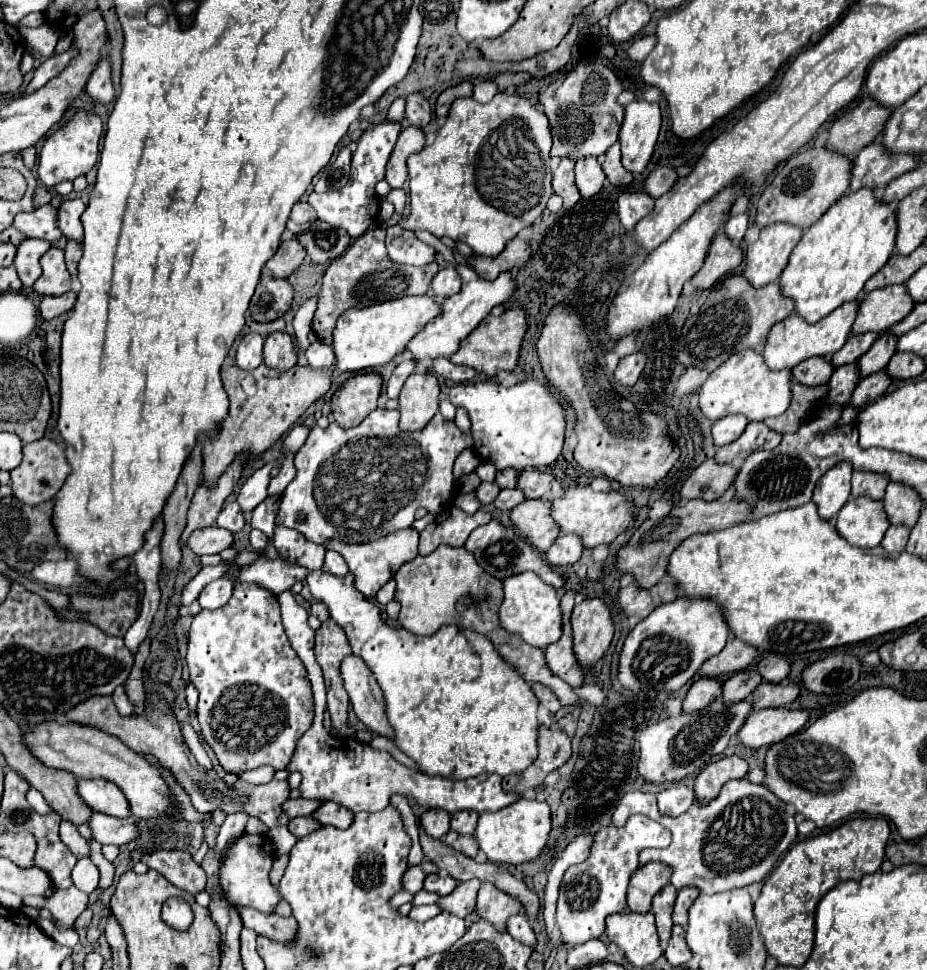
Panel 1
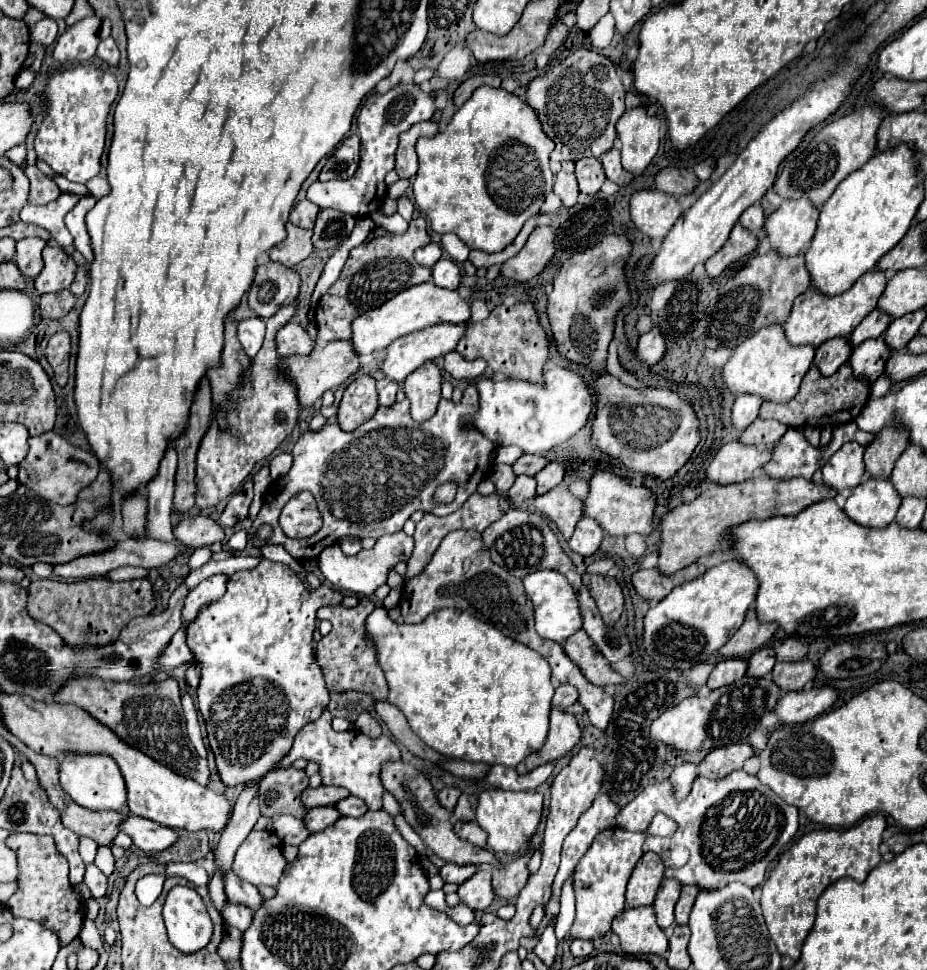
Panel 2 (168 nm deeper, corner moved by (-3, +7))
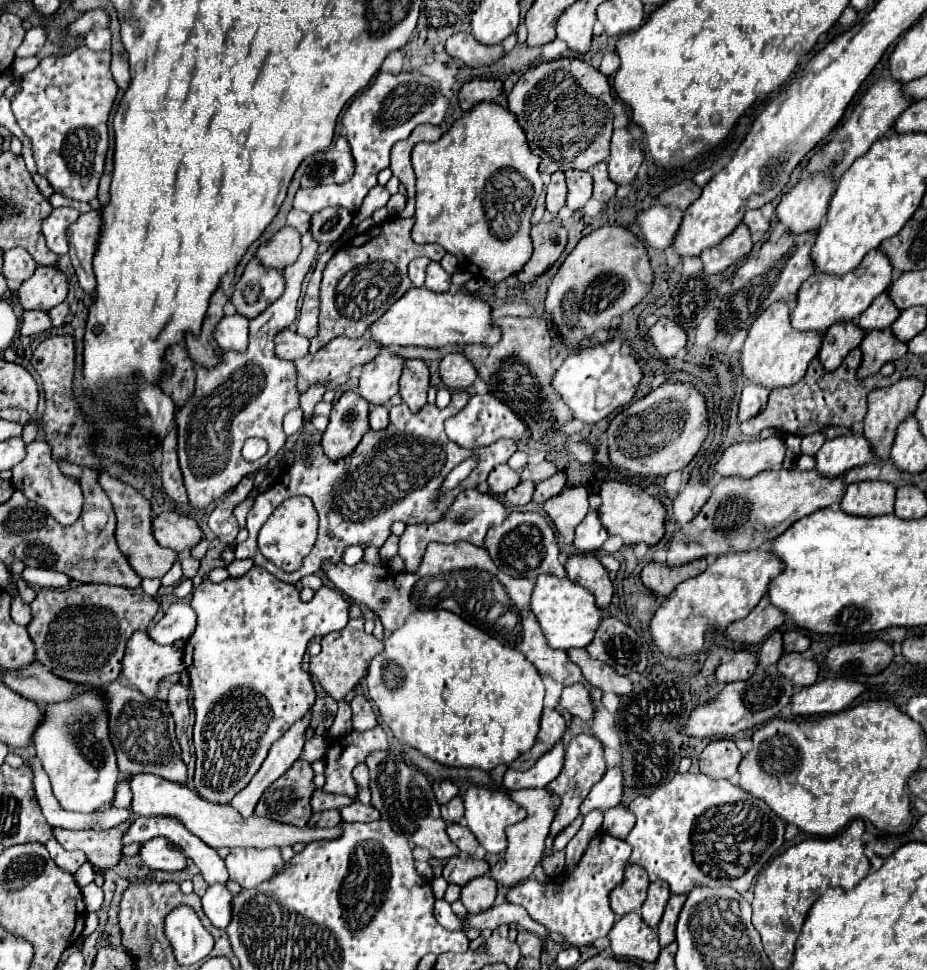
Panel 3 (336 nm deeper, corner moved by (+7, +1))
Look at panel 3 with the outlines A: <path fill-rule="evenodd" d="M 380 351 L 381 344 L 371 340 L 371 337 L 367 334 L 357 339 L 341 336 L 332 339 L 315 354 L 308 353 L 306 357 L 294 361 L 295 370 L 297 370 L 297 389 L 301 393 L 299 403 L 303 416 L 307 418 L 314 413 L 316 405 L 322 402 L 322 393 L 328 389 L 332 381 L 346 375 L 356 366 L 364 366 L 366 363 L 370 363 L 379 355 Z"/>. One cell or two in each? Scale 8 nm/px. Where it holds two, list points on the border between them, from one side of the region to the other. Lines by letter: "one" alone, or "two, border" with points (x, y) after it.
A: two, border (328, 384), (326, 382), (313, 383), (301, 393)

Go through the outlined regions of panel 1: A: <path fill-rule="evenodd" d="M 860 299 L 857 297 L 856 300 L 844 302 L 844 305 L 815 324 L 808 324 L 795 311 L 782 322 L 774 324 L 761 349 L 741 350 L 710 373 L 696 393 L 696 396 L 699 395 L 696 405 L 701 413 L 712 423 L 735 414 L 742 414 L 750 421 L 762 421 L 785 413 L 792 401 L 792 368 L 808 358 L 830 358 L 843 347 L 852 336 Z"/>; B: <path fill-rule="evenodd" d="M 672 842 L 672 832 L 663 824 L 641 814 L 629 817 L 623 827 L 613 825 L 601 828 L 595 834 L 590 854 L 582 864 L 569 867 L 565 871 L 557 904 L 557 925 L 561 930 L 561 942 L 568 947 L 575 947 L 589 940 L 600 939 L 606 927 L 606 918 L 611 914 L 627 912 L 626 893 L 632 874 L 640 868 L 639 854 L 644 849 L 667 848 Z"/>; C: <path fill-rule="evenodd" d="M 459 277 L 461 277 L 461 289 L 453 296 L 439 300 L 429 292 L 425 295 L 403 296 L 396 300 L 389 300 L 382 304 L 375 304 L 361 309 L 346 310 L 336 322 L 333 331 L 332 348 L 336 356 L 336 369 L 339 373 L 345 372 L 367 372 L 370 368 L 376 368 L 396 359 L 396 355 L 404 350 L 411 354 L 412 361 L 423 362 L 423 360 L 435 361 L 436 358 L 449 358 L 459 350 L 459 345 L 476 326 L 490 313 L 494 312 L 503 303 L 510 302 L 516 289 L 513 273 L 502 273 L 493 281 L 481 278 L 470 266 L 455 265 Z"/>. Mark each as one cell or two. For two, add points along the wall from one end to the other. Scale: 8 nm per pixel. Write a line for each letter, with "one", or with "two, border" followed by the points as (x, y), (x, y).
A: two, border (761, 349), (764, 361), (771, 369), (791, 369)
B: one
C: two, border (441, 300), (441, 313), (430, 320), (404, 346), (405, 349)

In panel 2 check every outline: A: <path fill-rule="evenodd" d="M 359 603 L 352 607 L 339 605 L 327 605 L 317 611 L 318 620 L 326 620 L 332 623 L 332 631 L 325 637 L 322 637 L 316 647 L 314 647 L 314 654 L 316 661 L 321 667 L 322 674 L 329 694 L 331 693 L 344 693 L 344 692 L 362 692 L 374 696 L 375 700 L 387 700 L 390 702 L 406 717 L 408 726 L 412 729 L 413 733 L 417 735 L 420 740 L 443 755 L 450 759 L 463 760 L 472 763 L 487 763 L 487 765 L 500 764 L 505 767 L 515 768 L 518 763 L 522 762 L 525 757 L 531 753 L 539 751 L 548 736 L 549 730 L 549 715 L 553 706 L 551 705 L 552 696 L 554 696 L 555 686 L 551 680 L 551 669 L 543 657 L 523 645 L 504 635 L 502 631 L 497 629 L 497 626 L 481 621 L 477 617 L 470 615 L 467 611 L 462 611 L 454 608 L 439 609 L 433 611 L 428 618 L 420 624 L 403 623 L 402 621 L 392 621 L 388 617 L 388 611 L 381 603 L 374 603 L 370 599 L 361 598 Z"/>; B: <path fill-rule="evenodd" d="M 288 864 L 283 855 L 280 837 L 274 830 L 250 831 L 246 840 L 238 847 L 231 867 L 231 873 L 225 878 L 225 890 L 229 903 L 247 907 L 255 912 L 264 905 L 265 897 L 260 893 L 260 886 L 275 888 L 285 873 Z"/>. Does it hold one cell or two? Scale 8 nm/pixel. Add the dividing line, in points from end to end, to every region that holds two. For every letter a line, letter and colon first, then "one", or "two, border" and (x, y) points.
A: two, border (375, 604), (364, 620), (364, 637), (375, 650), (376, 660), (388, 689), (387, 699)
B: two, border (231, 872), (245, 881), (259, 887)

